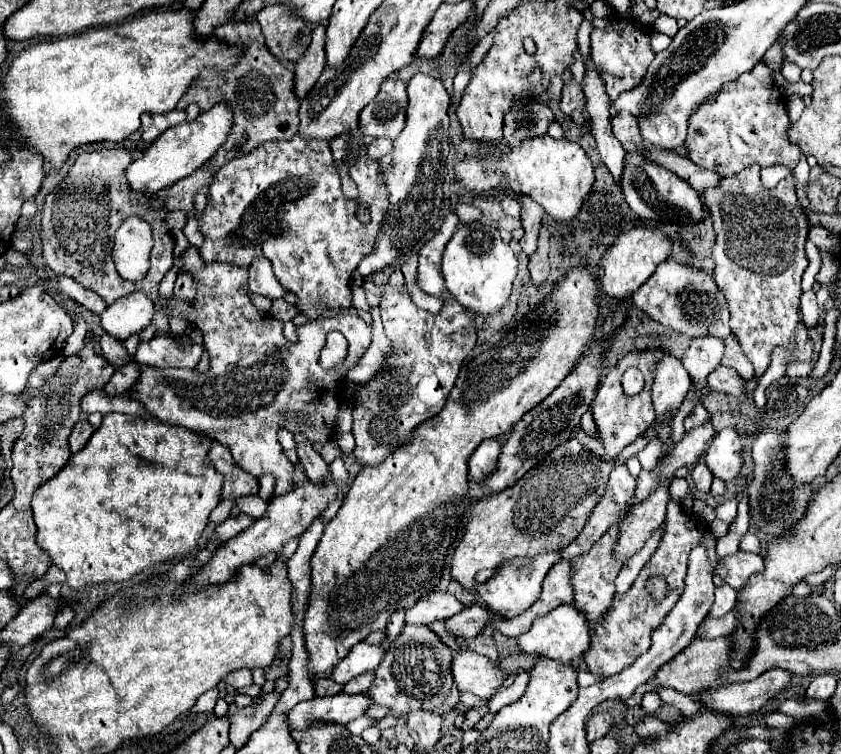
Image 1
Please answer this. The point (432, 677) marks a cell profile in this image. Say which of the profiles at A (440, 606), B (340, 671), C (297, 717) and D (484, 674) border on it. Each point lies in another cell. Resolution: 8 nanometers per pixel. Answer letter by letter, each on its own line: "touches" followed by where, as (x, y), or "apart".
A: touches (415, 624)
B: touches (382, 659)
C: touches (370, 697)
D: touches (451, 669)

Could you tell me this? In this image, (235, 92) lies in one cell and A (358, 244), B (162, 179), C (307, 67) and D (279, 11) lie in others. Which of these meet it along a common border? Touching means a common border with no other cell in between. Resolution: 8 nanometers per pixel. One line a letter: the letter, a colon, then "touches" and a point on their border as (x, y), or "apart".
A: touches (254, 149)
B: touches (231, 128)
C: touches (293, 88)
D: touches (264, 41)

